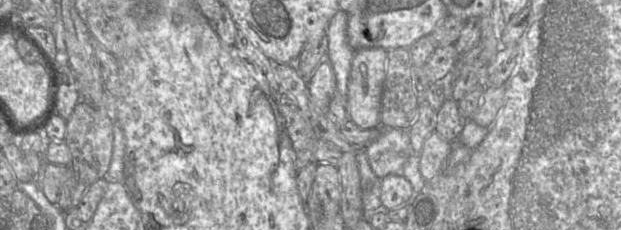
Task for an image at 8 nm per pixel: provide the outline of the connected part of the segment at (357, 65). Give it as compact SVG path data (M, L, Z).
M363 48L355 51L349 74L347 97L349 120L360 129L381 127L380 110L383 86L387 69L387 51L383 48Z

